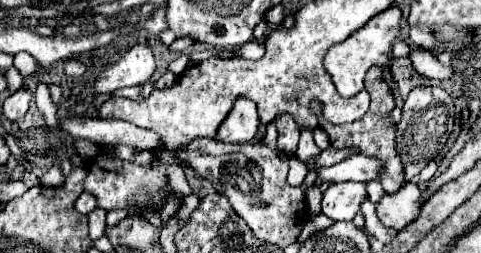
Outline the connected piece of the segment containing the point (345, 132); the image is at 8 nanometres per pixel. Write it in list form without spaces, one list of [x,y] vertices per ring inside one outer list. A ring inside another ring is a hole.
[[[373,66],[369,72],[367,72],[367,78],[365,78],[365,90],[369,92],[371,96],[371,106],[367,110],[367,114],[353,122],[353,124],[331,124],[331,122],[325,122],[325,118],[321,118],[319,122],[319,128],[323,128],[327,134],[329,134],[329,140],[331,140],[331,146],[335,148],[345,148],[345,146],[361,146],[365,154],[375,154],[379,156],[383,162],[385,162],[385,174],[381,174],[381,184],[383,184],[383,190],[387,194],[395,194],[403,184],[405,184],[405,178],[403,178],[403,166],[401,166],[401,158],[399,154],[395,152],[395,122],[391,120],[391,112],[395,108],[395,98],[391,94],[391,88],[387,86],[385,78],[383,78],[383,68],[381,66]]]

